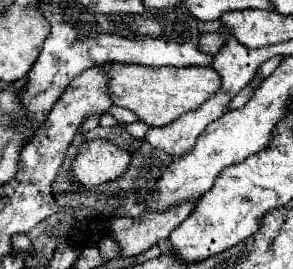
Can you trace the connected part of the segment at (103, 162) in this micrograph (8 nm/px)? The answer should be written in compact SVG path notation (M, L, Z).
M83 141L71 163L71 179L81 187L95 187L121 177L131 163L131 153L111 141Z

